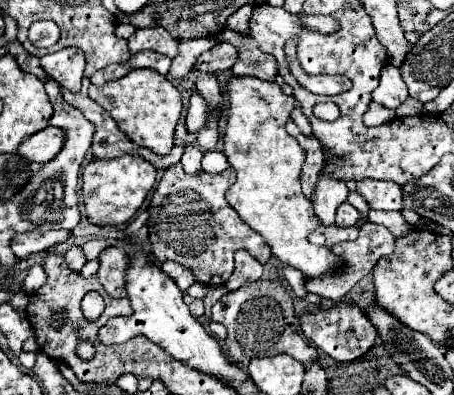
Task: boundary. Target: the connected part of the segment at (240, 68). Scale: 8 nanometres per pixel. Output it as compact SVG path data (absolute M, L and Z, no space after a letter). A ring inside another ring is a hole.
M223 29L221 33L215 35L215 41L227 41L237 47L239 59L233 65L235 77L251 75L251 77L259 77L263 81L275 81L277 61L273 59L273 55L263 53L249 35L243 35L243 33L237 33L231 29Z

